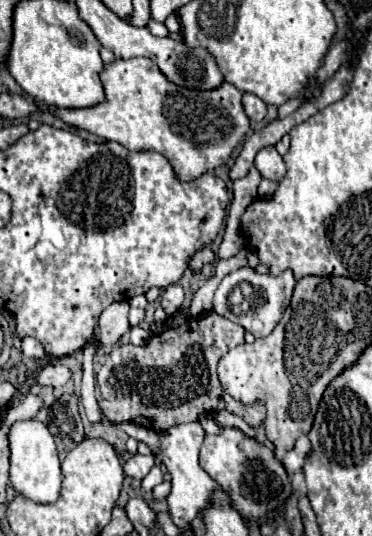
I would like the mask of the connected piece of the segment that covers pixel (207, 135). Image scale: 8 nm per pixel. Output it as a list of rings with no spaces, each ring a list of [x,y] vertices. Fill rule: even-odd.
[[[118,58],[102,68],[100,82],[106,96],[104,102],[90,108],[46,108],[44,112],[104,140],[114,140],[128,150],[156,150],[172,160],[180,180],[194,180],[196,176],[222,166],[250,128],[250,118],[242,106],[244,92],[228,82],[212,92],[192,90],[190,98],[190,90],[164,80],[164,74],[160,74],[148,58]],[[174,90],[176,104],[166,104],[174,98]]]

